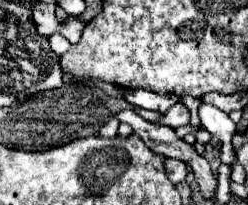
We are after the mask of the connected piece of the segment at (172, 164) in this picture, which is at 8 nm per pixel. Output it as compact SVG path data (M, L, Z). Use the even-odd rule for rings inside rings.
M167 158L167 160L165 160L165 172L167 172L167 178L169 178L173 184L179 184L179 182L183 182L185 176L187 176L187 166L185 166L185 162L181 162L181 160Z

